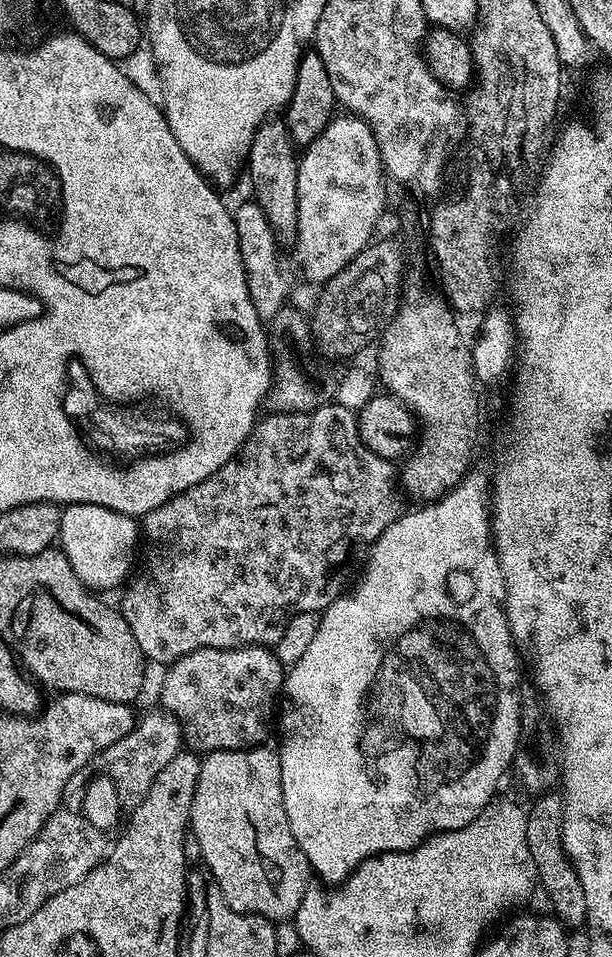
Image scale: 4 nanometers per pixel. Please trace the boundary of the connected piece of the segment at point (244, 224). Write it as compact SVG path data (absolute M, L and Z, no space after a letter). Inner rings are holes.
M255 202L240 204L234 208L234 215L244 269L248 274L250 296L261 320L271 322L274 314L278 314L278 310L282 310L289 303L288 295L292 292L292 280L288 277L288 268L280 257L281 245L260 204Z

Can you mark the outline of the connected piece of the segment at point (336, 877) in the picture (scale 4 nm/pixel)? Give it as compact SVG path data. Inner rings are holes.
M469 471L468 475L460 480L457 488L451 488L440 500L431 501L423 505L422 510L414 510L408 514L401 513L394 523L383 531L369 549L362 573L362 582L355 588L353 594L342 594L338 599L325 608L320 616L320 624L318 634L310 642L310 646L306 650L306 654L302 654L302 658L298 658L296 664L291 665L286 672L286 696L288 692L288 717L284 720L284 737L280 740L280 748L278 747L278 755L280 758L280 769L282 770L282 802L286 806L286 818L290 822L290 830L294 830L294 838L298 842L298 846L302 850L302 854L306 854L308 859L308 867L313 873L316 872L321 876L323 883L328 886L339 886L347 880L348 875L354 871L364 860L369 860L372 856L377 856L383 852L405 852L411 848L417 848L423 840L430 836L436 835L437 832L453 832L455 828L466 826L478 815L482 809L493 800L497 795L496 787L500 784L500 779L504 776L504 771L513 767L516 750L522 735L520 726L520 701L522 699L522 691L520 692L520 668L522 672L522 664L518 659L518 653L515 644L512 643L512 635L510 634L510 626L508 625L508 615L504 610L503 598L505 596L504 579L501 576L500 563L496 557L496 550L492 538L492 521L490 519L490 476L484 472ZM316 644L352 644L358 646L358 650L362 652L344 652L344 656L326 656L328 660L318 660L316 658ZM374 646L378 646L380 656L374 656L366 650L372 650Z

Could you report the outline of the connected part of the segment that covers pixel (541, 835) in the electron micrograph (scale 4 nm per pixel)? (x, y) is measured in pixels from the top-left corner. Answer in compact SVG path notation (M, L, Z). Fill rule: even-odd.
M540 794L535 797L532 808L527 809L526 846L530 846L530 858L534 858L536 879L539 887L544 887L548 900L552 903L551 911L557 920L565 926L571 924L583 925L589 914L586 910L586 893L582 891L584 885L578 878L574 866L564 849L562 842L562 828L566 819L564 802L559 795Z

